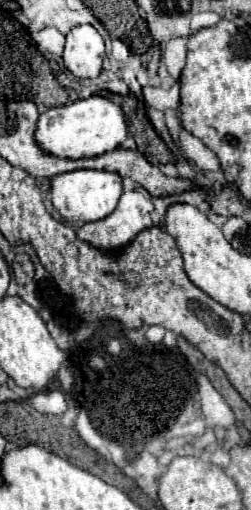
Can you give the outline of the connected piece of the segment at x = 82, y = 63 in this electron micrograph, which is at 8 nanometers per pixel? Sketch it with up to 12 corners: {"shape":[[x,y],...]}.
{"shape":[[90,24],[70,30],[64,66],[76,78],[102,70],[104,40]]}

